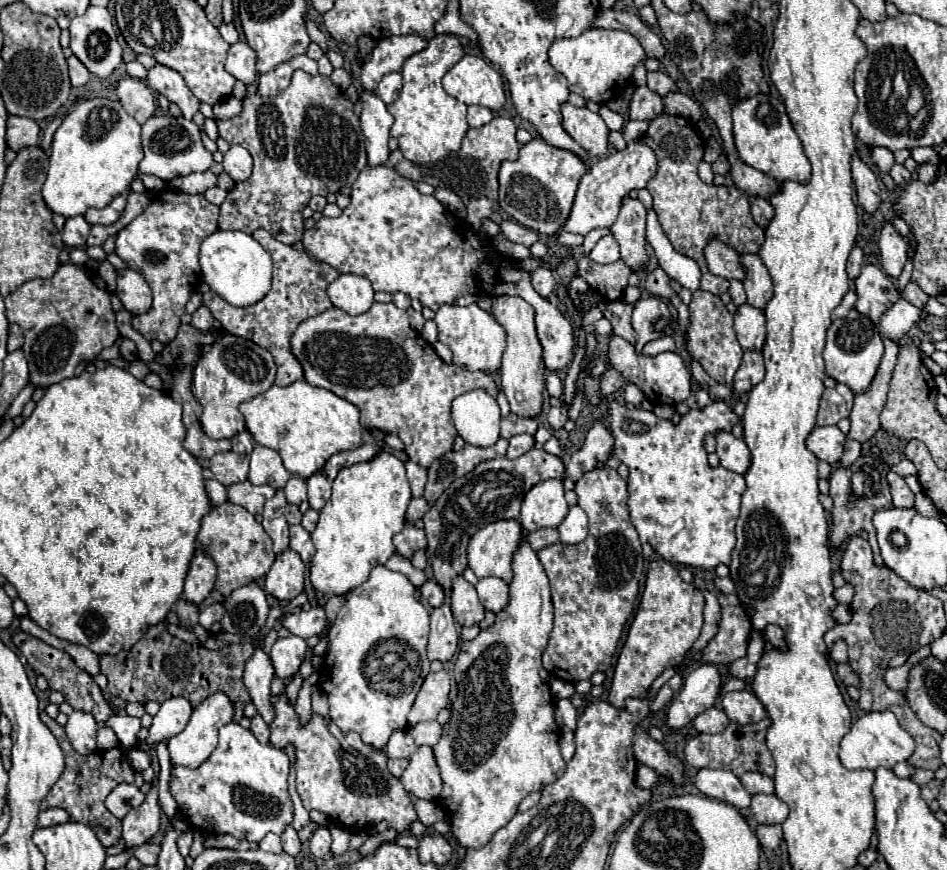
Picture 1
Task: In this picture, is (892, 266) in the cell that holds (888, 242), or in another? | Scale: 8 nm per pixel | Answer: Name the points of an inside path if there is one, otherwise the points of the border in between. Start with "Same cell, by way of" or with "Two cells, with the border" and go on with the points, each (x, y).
Same cell, by way of (891, 254)

